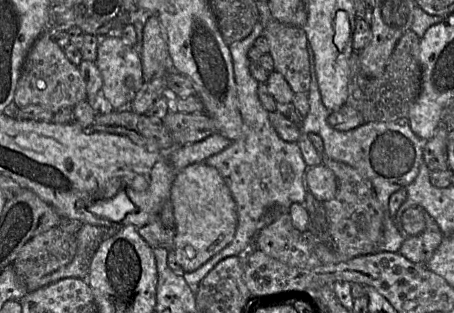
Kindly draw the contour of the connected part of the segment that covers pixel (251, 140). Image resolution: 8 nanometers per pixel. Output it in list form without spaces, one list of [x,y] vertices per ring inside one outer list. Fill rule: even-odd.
[[[258,21],[249,36],[229,46],[243,120],[243,134],[239,139],[232,141],[227,148],[208,157],[204,162],[216,168],[224,179],[236,203],[238,221],[234,238],[229,245],[198,269],[183,274],[194,293],[197,291],[200,281],[218,262],[227,257],[243,255],[253,246],[253,240],[263,226],[276,220],[282,213],[288,212],[291,204],[295,202],[303,204],[306,198],[305,172],[308,166],[299,144],[285,141],[279,136],[270,122],[270,112],[265,109],[259,99],[259,81],[250,73],[248,51],[254,46],[255,40],[262,35],[263,29],[262,22]],[[283,161],[289,162],[292,166],[293,178],[291,181],[286,181],[281,175],[280,165]]]

